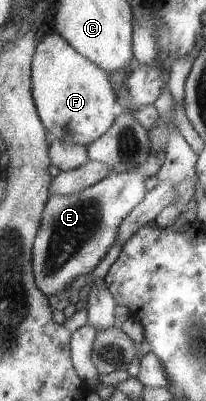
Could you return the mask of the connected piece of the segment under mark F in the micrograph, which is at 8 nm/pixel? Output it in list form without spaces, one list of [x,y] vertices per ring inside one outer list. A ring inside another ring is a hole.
[[[59,32],[43,38],[36,49],[32,62],[32,95],[49,136],[88,147],[124,112],[108,72],[73,48]]]

